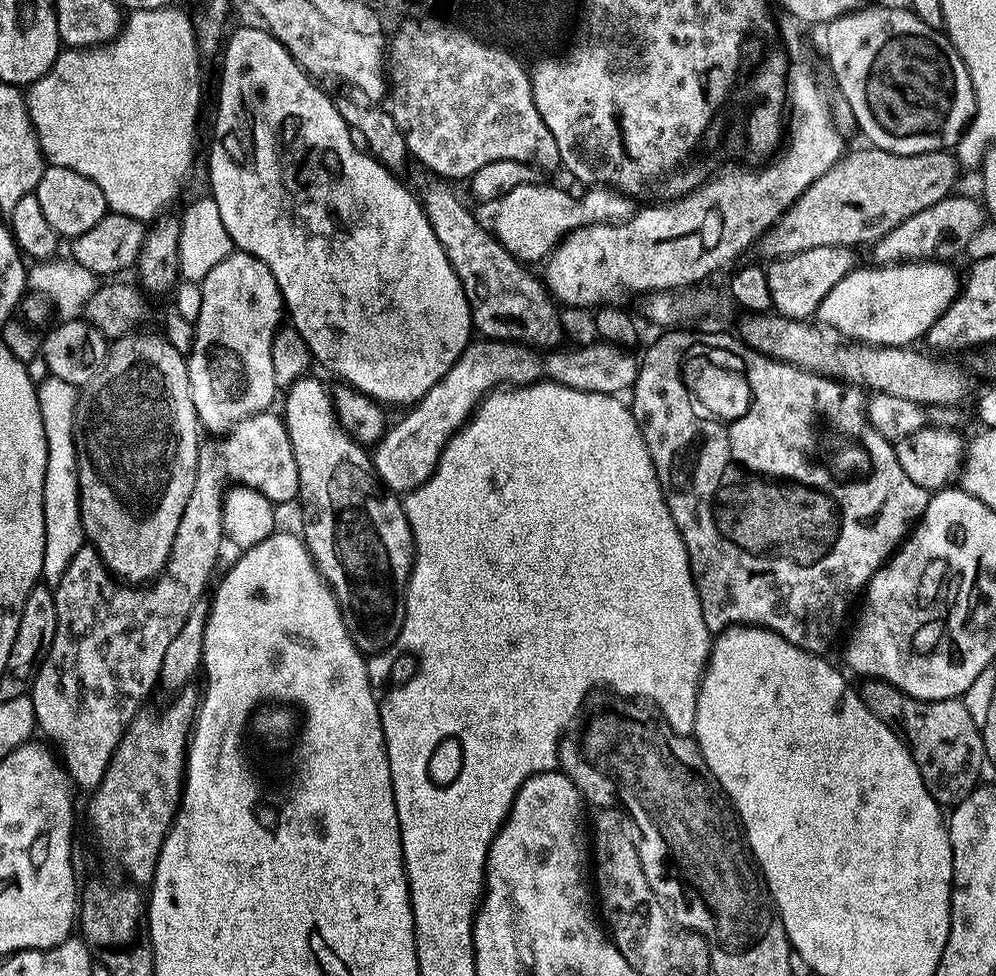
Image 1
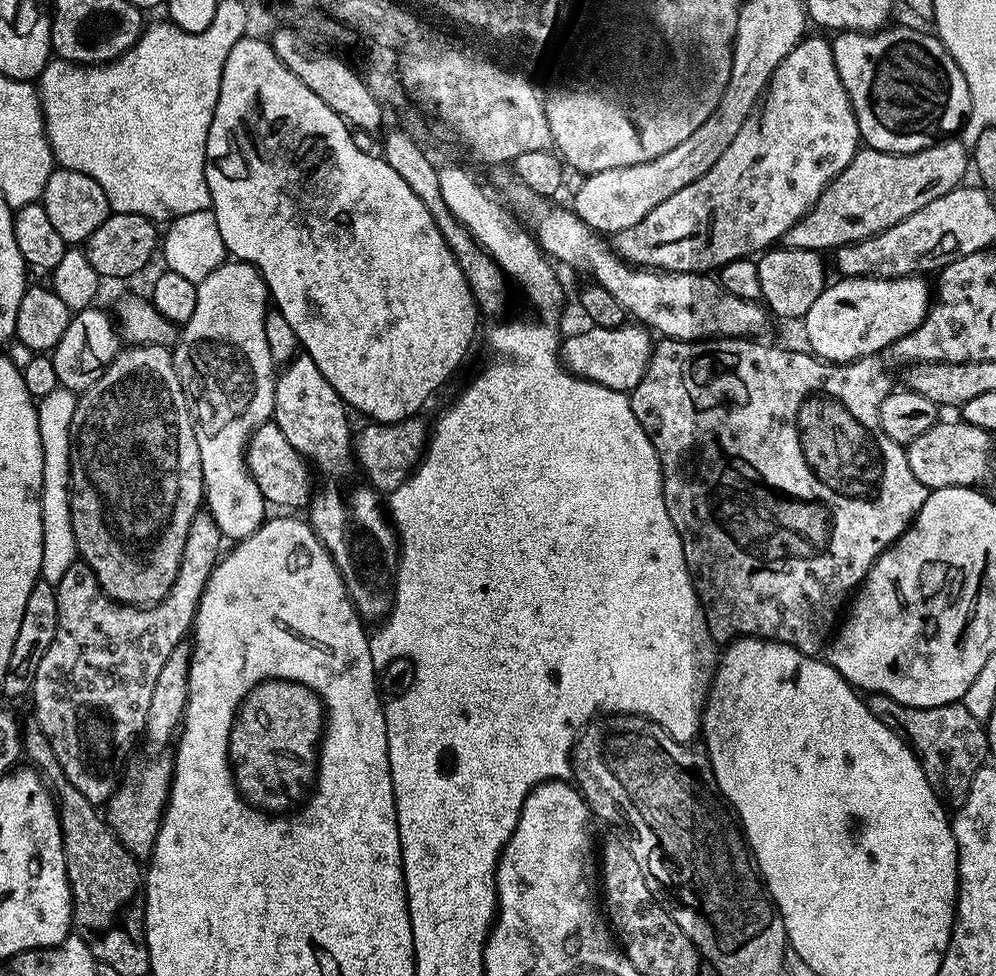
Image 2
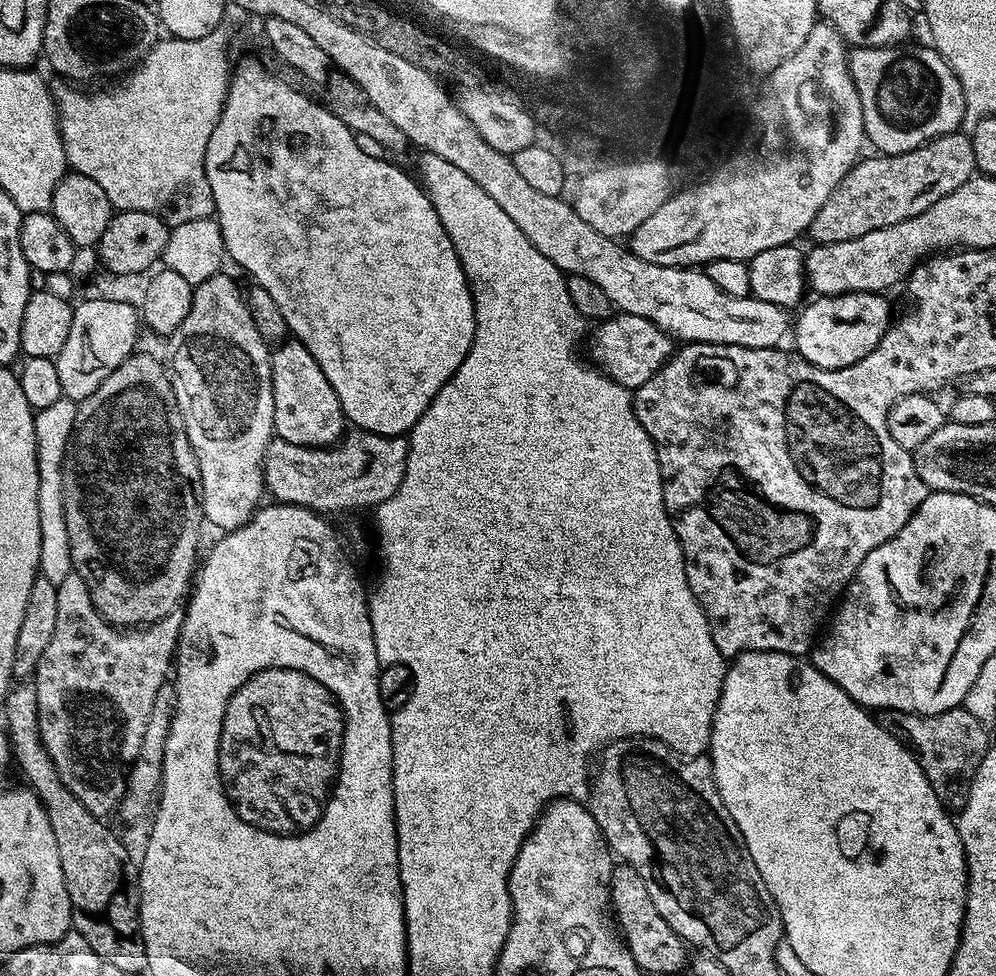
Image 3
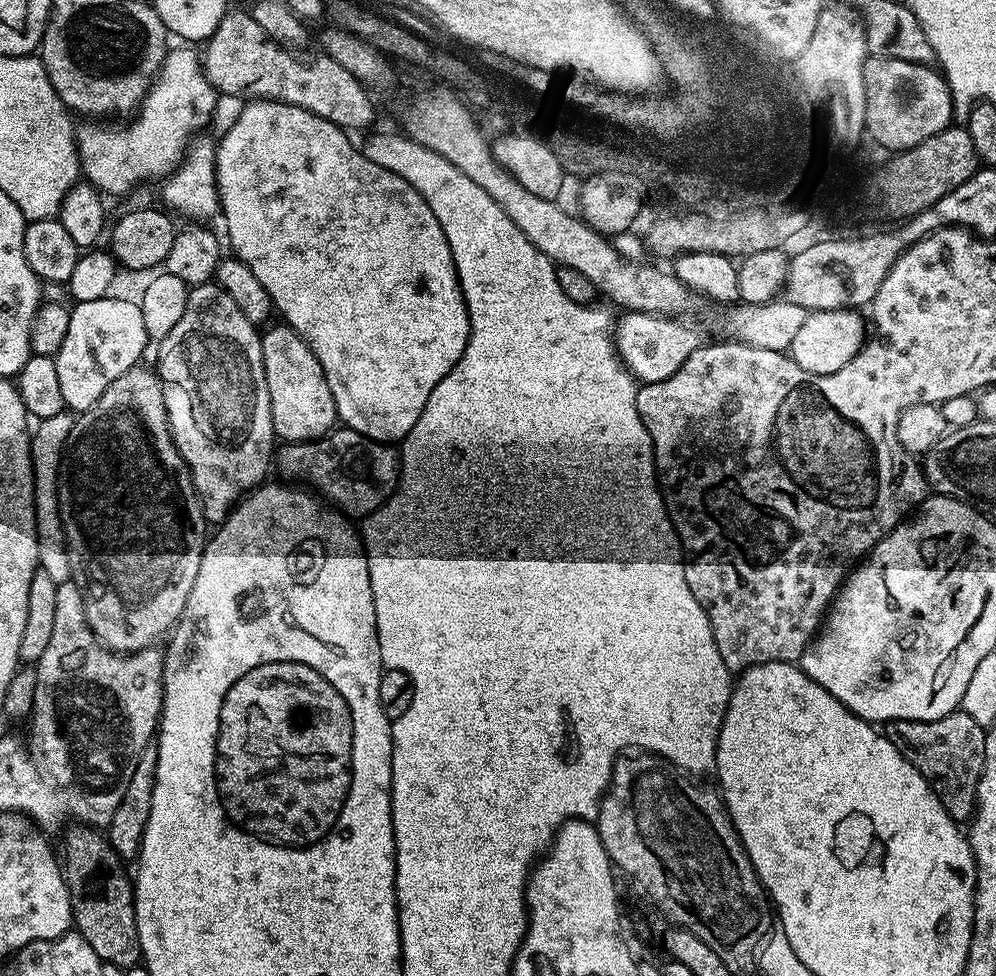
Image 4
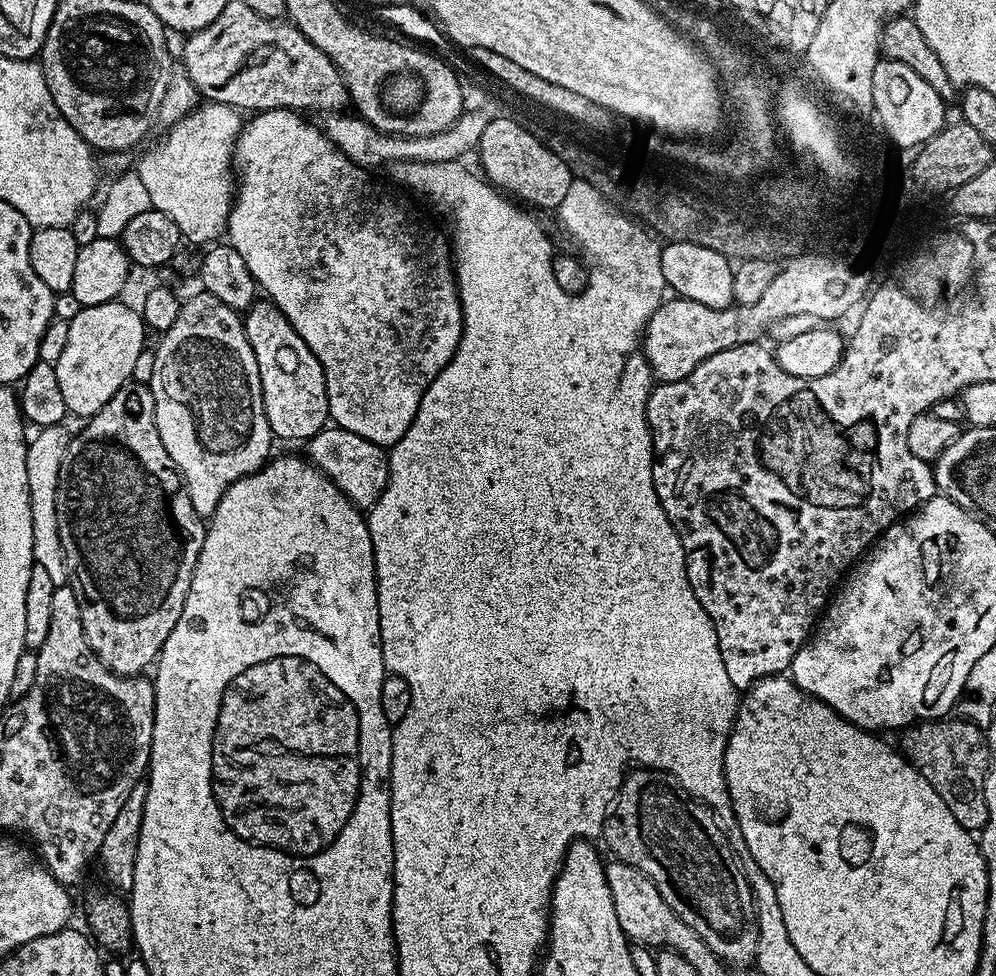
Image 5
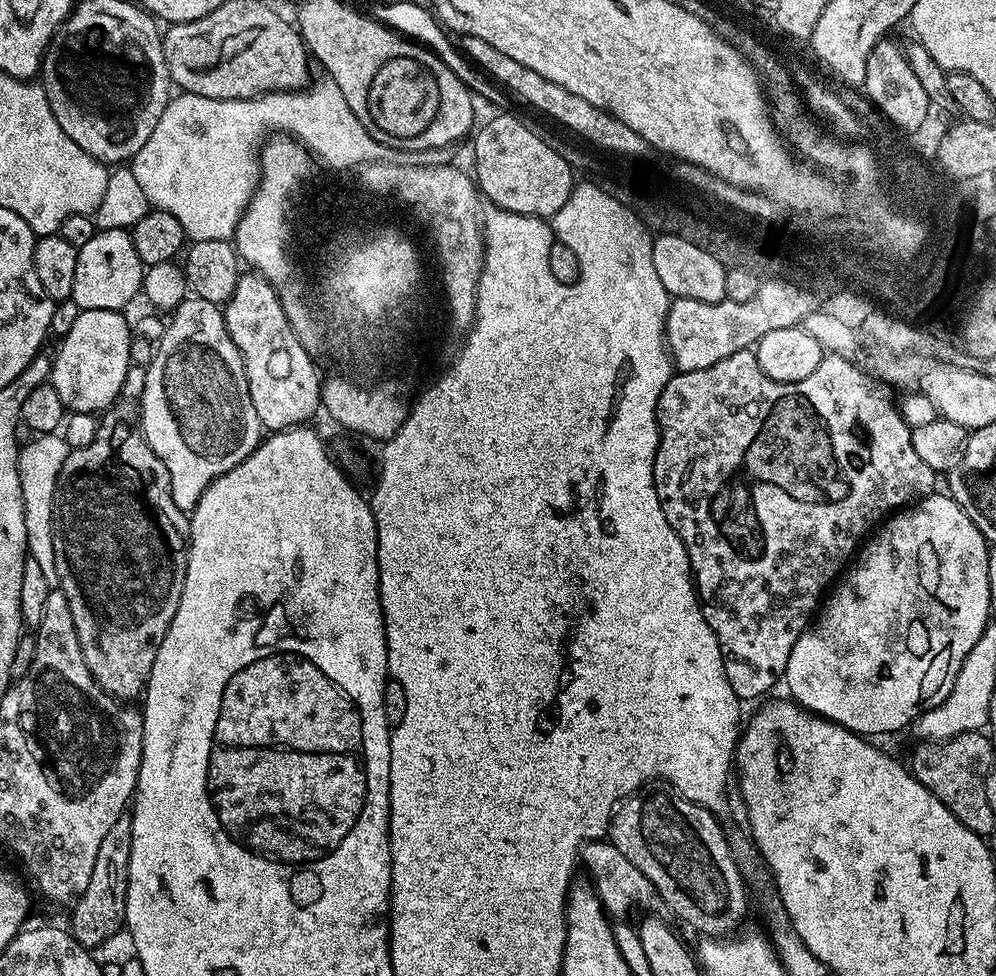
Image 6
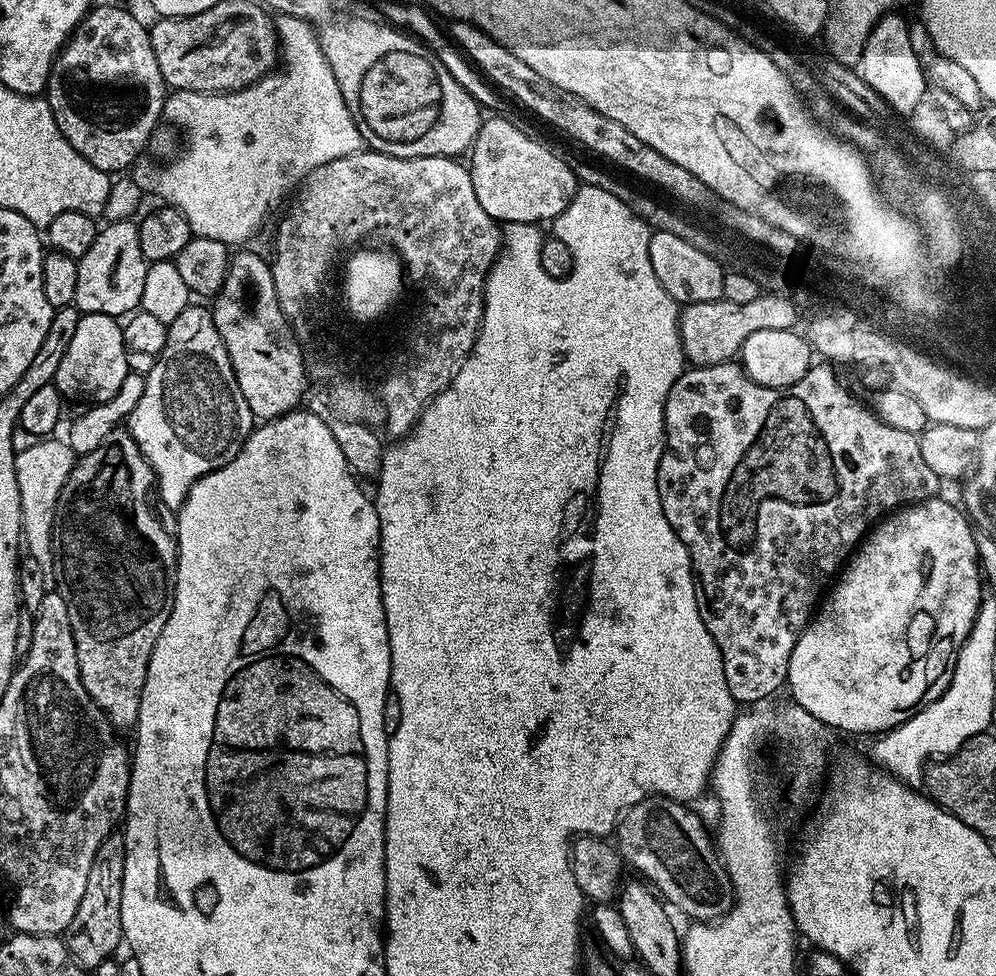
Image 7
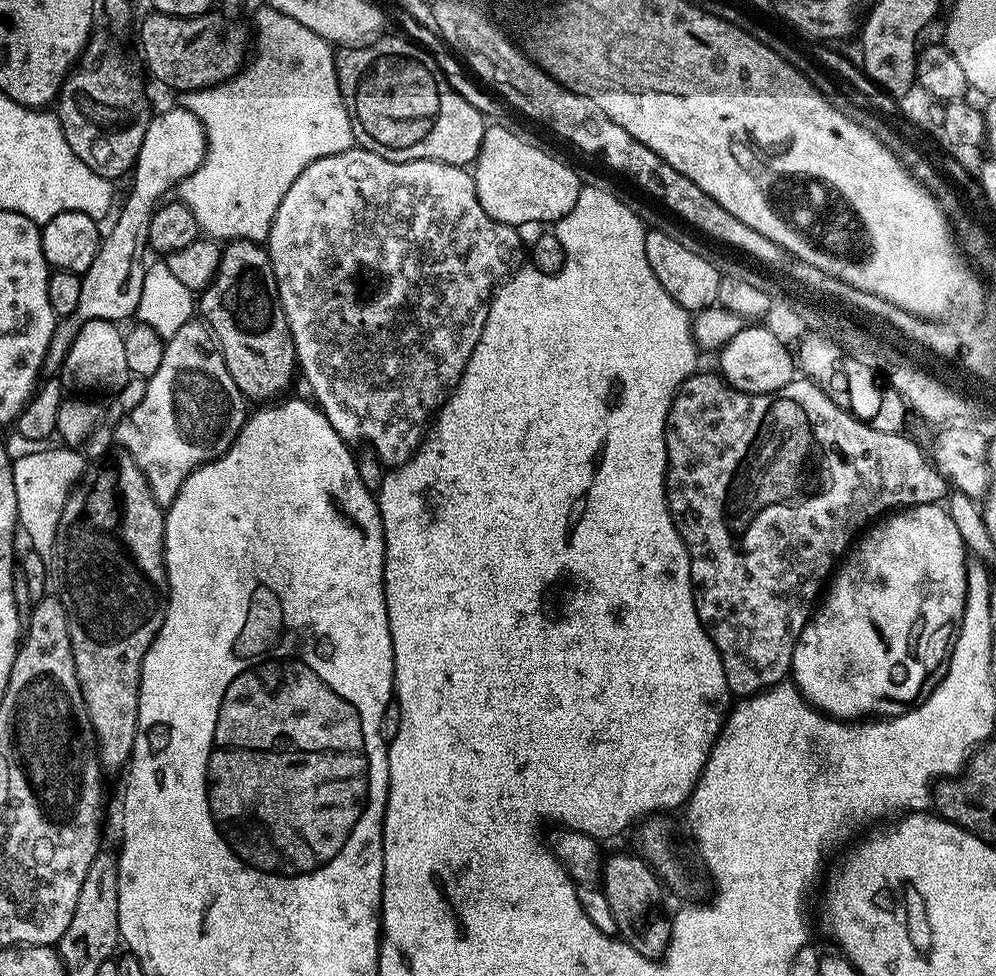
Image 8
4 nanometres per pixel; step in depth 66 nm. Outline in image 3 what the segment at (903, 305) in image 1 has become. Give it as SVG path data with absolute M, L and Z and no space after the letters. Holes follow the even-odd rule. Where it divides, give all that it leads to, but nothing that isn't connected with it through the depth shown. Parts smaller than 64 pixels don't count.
M843 292L840 296L820 296L813 304L805 303L804 313L794 320L795 351L819 368L845 368L866 358L888 329L888 298L879 292Z

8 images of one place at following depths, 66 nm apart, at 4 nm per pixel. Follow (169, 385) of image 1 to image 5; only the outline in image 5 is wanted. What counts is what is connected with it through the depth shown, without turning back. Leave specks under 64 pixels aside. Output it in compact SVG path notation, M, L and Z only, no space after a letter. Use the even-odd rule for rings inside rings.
M129 382L98 410L98 414L87 417L84 429L73 435L68 441L66 458L62 458L62 470L58 470L58 538L62 542L62 554L66 562L68 575L67 587L74 590L74 598L78 598L78 614L82 618L82 630L86 634L86 642L90 642L90 650L119 676L139 676L155 665L166 638L170 638L170 630L178 622L182 614L182 606L186 602L186 594L190 590L190 582L194 574L194 566L204 549L205 521L194 510L184 481L179 470L174 466L170 454L166 454L166 446L162 446L162 438L158 438L156 425L156 403L152 397L152 389L144 382Z

